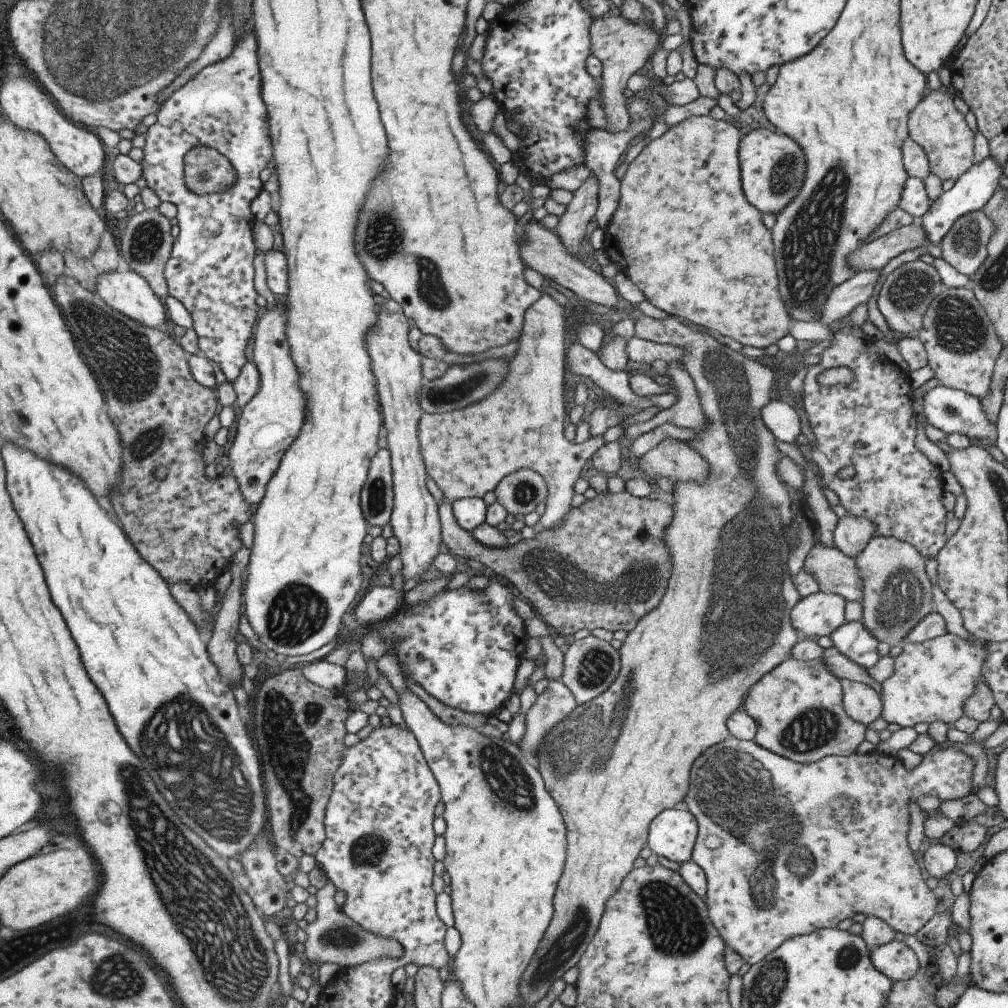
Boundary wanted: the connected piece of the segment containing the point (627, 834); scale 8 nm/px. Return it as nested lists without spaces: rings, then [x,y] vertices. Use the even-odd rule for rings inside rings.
[[[635,312],[635,313],[634,313],[634,314],[633,314],[633,315],[632,315],[632,316],[629,316],[629,317],[632,317],[632,318],[634,318],[634,319],[636,319],[636,322],[635,322],[635,323],[634,323],[634,324],[633,324],[633,326],[634,326],[634,327],[633,327],[633,330],[634,330],[634,336],[635,336],[635,337],[637,337],[637,338],[640,338],[640,339],[643,339],[643,340],[646,340],[646,341],[651,341],[651,342],[654,342],[654,343],[659,343],[659,344],[661,344],[661,345],[662,345],[662,344],[670,344],[670,345],[681,345],[681,346],[682,346],[682,347],[685,347],[685,348],[686,348],[686,356],[685,356],[685,357],[681,357],[681,358],[680,358],[680,360],[679,360],[679,361],[681,361],[681,362],[682,362],[682,365],[683,365],[683,366],[684,366],[684,367],[685,367],[685,370],[686,370],[686,371],[687,371],[687,372],[688,372],[688,373],[689,373],[689,376],[690,376],[690,377],[691,377],[691,380],[692,380],[692,381],[693,381],[693,384],[694,384],[694,387],[695,387],[695,390],[696,390],[696,393],[697,393],[697,396],[698,396],[698,399],[699,399],[699,402],[700,402],[700,405],[701,405],[701,408],[702,408],[702,411],[703,411],[703,414],[704,414],[704,415],[705,415],[705,416],[706,416],[706,419],[707,419],[707,420],[708,420],[708,424],[707,424],[707,425],[706,425],[706,428],[705,428],[705,429],[704,429],[704,430],[703,430],[703,431],[696,431],[696,432],[698,432],[698,436],[697,436],[697,440],[694,440],[694,441],[691,441],[691,442],[689,442],[689,441],[685,441],[685,442],[686,442],[686,443],[687,443],[687,444],[688,444],[688,445],[689,445],[689,446],[690,446],[690,447],[691,447],[691,448],[694,448],[694,449],[695,449],[695,452],[698,452],[698,453],[699,453],[699,454],[700,454],[700,455],[701,455],[701,456],[702,456],[702,457],[703,457],[703,458],[705,458],[705,460],[706,460],[706,461],[707,461],[707,462],[708,462],[708,463],[709,463],[709,464],[710,464],[710,474],[709,474],[709,475],[707,475],[707,478],[706,478],[706,479],[705,479],[705,480],[704,480],[704,481],[703,481],[703,482],[702,482],[702,483],[698,483],[698,484],[695,484],[695,483],[681,483],[681,482],[680,482],[680,481],[678,481],[678,482],[677,482],[677,483],[673,483],[673,494],[672,494],[672,496],[673,496],[673,502],[674,502],[674,503],[673,503],[673,505],[672,505],[672,506],[673,506],[673,507],[672,507],[672,510],[673,510],[673,512],[674,512],[674,514],[673,514],[673,516],[672,516],[672,519],[671,519],[671,524],[668,524],[668,527],[667,527],[667,528],[666,528],[666,532],[665,532],[665,534],[666,534],[666,535],[665,535],[665,538],[664,538],[664,541],[665,541],[665,542],[666,542],[666,545],[667,545],[667,546],[668,546],[668,553],[669,553],[669,556],[671,556],[671,562],[673,562],[673,570],[671,570],[671,576],[669,576],[669,584],[667,584],[667,590],[665,590],[665,594],[663,594],[663,598],[661,598],[661,602],[659,602],[659,606],[657,606],[657,608],[655,608],[655,610],[651,610],[651,612],[649,612],[649,614],[646,614],[646,615],[643,615],[643,616],[642,616],[642,617],[641,617],[641,618],[640,618],[640,619],[639,619],[639,620],[638,620],[638,621],[637,621],[637,624],[636,624],[636,625],[635,625],[635,626],[634,626],[634,627],[633,627],[633,628],[632,628],[632,629],[631,629],[631,630],[630,630],[630,631],[629,631],[629,632],[628,632],[628,633],[627,633],[627,636],[626,636],[626,638],[625,638],[625,640],[623,640],[623,641],[622,641],[622,645],[621,645],[621,646],[620,646],[620,648],[619,648],[619,649],[618,649],[618,655],[619,655],[619,656],[620,656],[620,669],[619,669],[619,670],[618,670],[618,673],[617,673],[617,676],[616,676],[616,677],[615,677],[615,680],[614,680],[614,681],[613,681],[613,682],[612,682],[612,683],[611,683],[611,684],[610,684],[610,685],[609,685],[609,686],[608,686],[608,687],[607,687],[607,688],[606,688],[606,689],[605,689],[605,690],[604,690],[604,691],[603,691],[603,692],[602,692],[602,693],[601,693],[601,694],[598,694],[598,695],[597,695],[597,696],[596,696],[596,697],[595,697],[595,698],[592,698],[592,699],[591,699],[591,700],[590,700],[590,701],[589,701],[589,702],[588,702],[588,703],[583,703],[583,704],[582,704],[582,705],[576,705],[576,707],[575,707],[575,708],[574,708],[574,710],[573,710],[573,711],[571,711],[571,712],[570,712],[570,713],[569,713],[569,714],[568,714],[568,715],[567,715],[567,716],[565,716],[565,718],[564,718],[564,719],[561,719],[561,720],[559,720],[559,722],[558,722],[558,723],[557,723],[557,724],[554,724],[554,725],[553,725],[553,726],[552,726],[552,727],[551,727],[551,728],[550,728],[550,729],[549,729],[549,730],[548,730],[548,731],[547,731],[547,732],[546,732],[546,735],[545,735],[545,736],[544,736],[544,737],[543,737],[543,738],[542,738],[542,741],[541,741],[541,744],[540,744],[540,745],[539,745],[539,746],[538,746],[538,751],[537,751],[537,752],[536,752],[536,753],[535,753],[535,754],[534,754],[534,758],[535,758],[535,760],[536,760],[536,769],[537,769],[537,772],[539,772],[539,774],[540,774],[540,775],[541,775],[541,778],[542,778],[542,780],[543,780],[543,782],[544,782],[544,789],[545,789],[545,790],[547,790],[547,794],[549,794],[549,796],[551,796],[551,798],[553,798],[553,800],[555,800],[555,804],[557,804],[557,808],[559,808],[559,814],[561,814],[561,816],[563,816],[563,822],[565,822],[565,828],[567,828],[567,854],[566,854],[566,856],[567,856],[567,858],[565,858],[565,860],[564,860],[564,862],[565,862],[565,868],[563,868],[563,874],[561,874],[561,878],[559,878],[559,884],[557,884],[557,890],[555,890],[555,896],[553,896],[553,916],[551,916],[551,922],[549,922],[549,926],[547,926],[547,930],[545,930],[545,934],[543,934],[543,938],[541,938],[541,940],[539,940],[539,946],[537,946],[537,952],[535,952],[535,954],[533,954],[533,958],[531,958],[531,962],[529,962],[529,964],[527,964],[527,968],[525,968],[525,970],[523,970],[523,978],[521,978],[521,980],[519,980],[519,994],[521,994],[521,998],[525,998],[525,1002],[529,1002],[529,1003],[533,1003],[533,1002],[536,1002],[536,1001],[539,1001],[539,1000],[541,1000],[541,998],[545,998],[545,996],[547,996],[547,992],[549,992],[549,988],[551,988],[551,984],[553,984],[553,980],[559,980],[559,978],[561,978],[561,976],[563,976],[563,974],[565,974],[565,972],[567,972],[567,970],[569,970],[569,968],[571,968],[571,966],[575,966],[575,964],[577,964],[577,960],[579,960],[579,956],[581,956],[581,954],[583,954],[583,950],[585,950],[585,948],[583,948],[583,946],[587,946],[587,944],[589,944],[589,938],[591,938],[591,936],[593,936],[593,934],[595,934],[595,930],[597,930],[597,924],[599,924],[599,920],[600,920],[600,918],[601,918],[601,915],[602,915],[602,914],[603,914],[603,911],[604,911],[604,906],[605,906],[605,903],[606,903],[606,902],[607,902],[607,899],[609,899],[609,898],[610,898],[610,896],[611,896],[611,895],[612,895],[612,894],[613,894],[613,893],[614,893],[614,892],[615,892],[615,891],[616,891],[616,890],[617,890],[617,889],[618,889],[618,888],[619,888],[619,885],[620,885],[620,884],[621,884],[621,881],[622,881],[622,880],[623,880],[623,878],[625,878],[625,876],[627,876],[627,872],[629,872],[629,870],[631,870],[631,866],[633,866],[633,860],[635,860],[635,858],[637,858],[637,856],[639,856],[639,850],[641,850],[641,848],[643,848],[643,847],[644,847],[644,846],[646,846],[646,838],[647,838],[647,833],[648,833],[648,826],[649,826],[649,823],[650,823],[650,822],[651,822],[651,820],[653,820],[653,817],[654,817],[654,816],[657,816],[657,814],[659,814],[659,812],[661,812],[661,811],[662,811],[662,810],[665,810],[665,809],[670,809],[670,808],[673,808],[673,807],[675,807],[675,806],[678,806],[678,805],[682,805],[682,804],[683,804],[683,800],[684,800],[684,796],[685,796],[685,795],[686,795],[686,792],[687,792],[687,789],[688,789],[688,786],[689,786],[689,781],[688,781],[688,780],[689,780],[689,777],[688,777],[688,776],[689,776],[689,773],[690,773],[690,770],[691,770],[691,765],[692,765],[692,764],[693,764],[693,763],[694,763],[694,760],[695,760],[695,759],[696,759],[696,758],[697,758],[697,757],[698,757],[698,756],[699,756],[699,755],[700,755],[700,754],[701,754],[701,753],[702,753],[702,752],[703,752],[703,751],[704,751],[704,750],[705,750],[705,749],[706,749],[706,748],[709,748],[709,747],[710,747],[710,746],[711,746],[711,745],[714,745],[714,744],[717,744],[717,743],[720,743],[720,742],[721,742],[721,741],[724,741],[724,740],[725,740],[725,739],[726,739],[726,738],[727,738],[727,737],[728,737],[728,735],[729,735],[729,731],[728,731],[728,730],[727,730],[727,727],[726,727],[726,720],[727,720],[727,719],[728,719],[728,716],[729,716],[729,715],[730,715],[730,714],[731,714],[731,713],[732,713],[732,712],[733,712],[733,711],[736,711],[736,710],[737,710],[737,708],[739,708],[739,706],[741,706],[741,701],[742,701],[742,700],[743,700],[743,699],[744,699],[744,696],[745,696],[745,695],[746,695],[746,694],[747,694],[747,692],[748,692],[748,690],[749,690],[749,687],[750,687],[750,686],[751,686],[751,685],[752,685],[752,684],[755,684],[755,683],[756,683],[756,682],[757,682],[757,681],[758,681],[758,680],[759,680],[759,679],[760,679],[760,678],[761,678],[761,677],[762,677],[762,676],[763,676],[763,675],[764,675],[764,674],[765,674],[765,673],[768,673],[768,672],[769,672],[769,671],[770,671],[770,670],[771,670],[771,669],[772,669],[772,668],[775,668],[775,667],[776,667],[776,666],[777,666],[777,665],[778,665],[778,664],[779,664],[779,663],[780,663],[780,662],[781,662],[781,661],[784,661],[784,660],[785,660],[785,659],[787,659],[787,658],[788,658],[788,657],[789,657],[789,656],[790,656],[790,652],[791,652],[791,647],[792,647],[792,646],[793,646],[793,645],[794,645],[794,644],[795,644],[795,643],[796,643],[796,642],[797,642],[797,641],[798,641],[798,640],[799,640],[799,638],[800,638],[800,636],[799,636],[799,633],[798,633],[798,632],[797,632],[797,631],[796,631],[796,630],[795,630],[795,629],[794,629],[794,628],[793,628],[793,627],[792,627],[792,626],[791,626],[791,619],[790,619],[790,612],[791,612],[791,609],[792,609],[792,608],[793,608],[793,606],[794,606],[794,604],[795,604],[795,603],[796,603],[796,602],[797,602],[797,601],[798,601],[798,600],[799,600],[799,599],[800,599],[800,596],[799,596],[799,594],[798,594],[798,592],[797,592],[797,591],[796,591],[796,590],[795,590],[795,583],[794,583],[794,580],[793,580],[793,579],[791,579],[791,577],[790,577],[790,576],[789,576],[789,574],[788,574],[788,568],[787,568],[787,557],[788,557],[788,555],[789,555],[789,548],[788,548],[788,544],[787,544],[787,542],[786,542],[786,540],[785,540],[785,538],[784,538],[784,536],[783,536],[783,533],[784,533],[784,532],[783,532],[783,531],[782,531],[782,530],[783,530],[783,529],[784,529],[784,528],[785,528],[785,527],[788,527],[788,524],[789,524],[789,523],[790,523],[790,500],[791,500],[791,498],[790,498],[790,494],[789,494],[789,492],[788,492],[788,490],[787,490],[787,488],[788,488],[788,486],[787,486],[787,485],[785,485],[785,483],[783,483],[783,482],[782,482],[782,481],[780,481],[780,480],[779,480],[779,479],[778,479],[778,477],[777,477],[777,475],[776,475],[776,473],[775,473],[775,468],[774,468],[774,466],[775,466],[775,462],[777,462],[777,460],[779,460],[779,459],[780,459],[780,458],[781,458],[781,457],[783,457],[783,456],[782,456],[782,455],[781,455],[781,454],[780,454],[780,452],[779,452],[779,451],[778,451],[778,450],[775,450],[775,447],[774,447],[774,446],[773,446],[773,443],[772,443],[772,440],[773,440],[773,439],[775,439],[775,438],[774,438],[774,436],[773,436],[773,435],[772,435],[772,434],[771,434],[771,432],[769,432],[769,430],[767,430],[767,427],[766,427],[766,426],[765,426],[765,425],[764,425],[764,424],[763,424],[763,423],[762,423],[762,420],[761,420],[761,419],[760,419],[760,408],[761,408],[761,407],[762,407],[762,406],[765,406],[765,404],[767,404],[767,403],[768,403],[768,402],[769,402],[769,401],[770,401],[770,399],[769,399],[769,397],[770,397],[770,394],[769,394],[769,392],[771,392],[771,391],[772,391],[772,392],[774,392],[774,391],[776,391],[776,389],[775,389],[775,386],[776,386],[776,380],[774,380],[774,379],[773,379],[773,377],[774,377],[774,376],[773,376],[773,373],[772,373],[772,372],[771,372],[771,370],[770,370],[770,369],[769,369],[769,368],[768,368],[768,367],[766,367],[766,366],[763,366],[763,365],[761,365],[761,364],[758,364],[758,363],[757,363],[757,362],[755,362],[755,361],[754,361],[754,360],[748,360],[748,359],[747,359],[747,357],[745,357],[745,356],[744,356],[744,355],[743,355],[743,354],[741,354],[741,353],[740,353],[740,352],[739,352],[739,351],[737,351],[737,352],[734,352],[734,351],[732,351],[732,350],[730,350],[730,349],[728,349],[728,348],[727,348],[727,347],[725,347],[725,346],[723,346],[723,345],[721,345],[721,344],[720,344],[720,343],[719,343],[719,342],[717,342],[717,341],[716,341],[716,340],[714,340],[714,339],[712,339],[712,338],[711,338],[711,337],[708,337],[708,336],[703,336],[703,335],[701,335],[701,334],[699,334],[699,333],[697,333],[697,332],[695,332],[695,330],[691,330],[691,328],[687,328],[687,326],[683,326],[683,324],[680,324],[680,323],[679,323],[679,322],[683,322],[683,320],[682,320],[682,319],[679,319],[679,318],[678,318],[678,317],[675,317],[675,316],[668,316],[668,317],[667,317],[667,319],[665,319],[665,320],[658,320],[658,319],[654,319],[654,318],[651,318],[651,317],[648,317],[648,316],[646,316],[646,315],[643,315],[643,314],[641,314],[641,313],[639,313],[639,312]],[[615,714],[617,714],[617,716],[621,716],[621,724],[619,724],[619,732],[617,732],[617,736],[615,736],[615,738],[609,738],[609,728],[611,728],[611,722],[613,722],[613,716],[615,716]]]

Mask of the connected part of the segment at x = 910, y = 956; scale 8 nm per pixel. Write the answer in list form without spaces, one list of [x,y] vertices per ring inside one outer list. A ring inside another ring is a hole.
[[[893,940],[868,950],[871,964],[890,981],[912,979],[918,973],[915,954],[904,942]]]

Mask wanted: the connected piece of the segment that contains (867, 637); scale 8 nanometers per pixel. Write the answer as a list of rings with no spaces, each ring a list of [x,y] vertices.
[[[860,621],[843,623],[828,634],[828,637],[831,647],[865,670],[880,658],[876,652],[878,640],[867,632]]]

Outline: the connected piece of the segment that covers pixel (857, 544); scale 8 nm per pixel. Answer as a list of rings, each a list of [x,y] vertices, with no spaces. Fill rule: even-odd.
[[[845,515],[838,519],[832,532],[832,541],[845,556],[854,559],[867,544],[874,533],[870,520]]]

